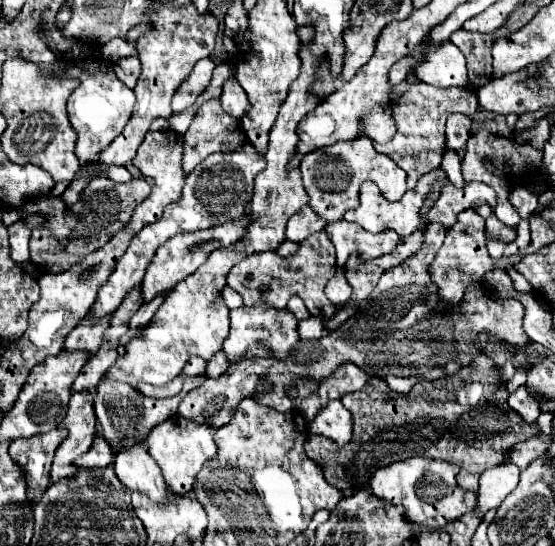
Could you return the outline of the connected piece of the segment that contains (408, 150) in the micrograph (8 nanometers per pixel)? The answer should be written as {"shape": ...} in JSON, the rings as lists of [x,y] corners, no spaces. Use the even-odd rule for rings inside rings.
{"shape":[[[413,83],[403,97],[399,97],[393,103],[393,117],[397,119],[397,135],[385,143],[385,145],[375,145],[379,153],[389,155],[401,169],[407,171],[409,175],[409,187],[419,179],[419,175],[433,171],[433,167],[441,165],[441,157],[445,153],[445,119],[451,113],[463,113],[463,115],[473,115],[477,111],[477,95],[473,91],[463,91],[459,87],[453,89],[441,89],[441,87],[431,87],[429,83]]]}

